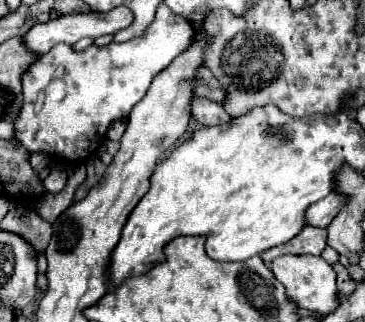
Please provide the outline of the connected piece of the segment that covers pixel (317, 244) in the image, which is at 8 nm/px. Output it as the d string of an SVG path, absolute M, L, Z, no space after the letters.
M305 226L303 232L299 232L293 240L289 240L289 244L269 248L269 252L263 252L261 258L263 258L265 264L271 264L277 256L283 256L283 254L293 254L293 256L313 254L313 256L319 256L325 246L327 246L327 230Z

